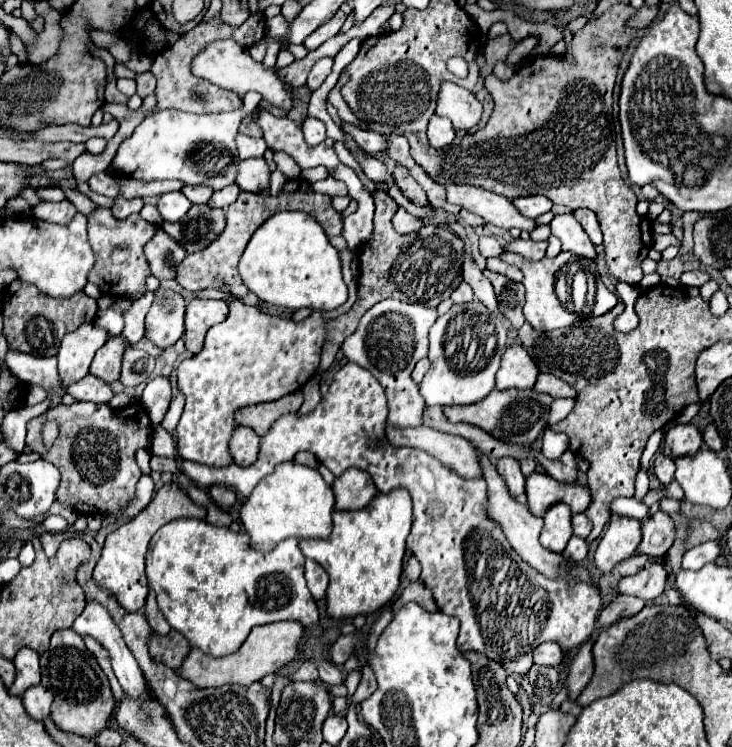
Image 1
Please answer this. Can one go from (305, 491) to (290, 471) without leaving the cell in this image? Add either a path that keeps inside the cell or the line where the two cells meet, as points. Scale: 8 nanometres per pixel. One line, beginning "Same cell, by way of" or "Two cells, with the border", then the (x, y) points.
Same cell, by way of (294, 487)

